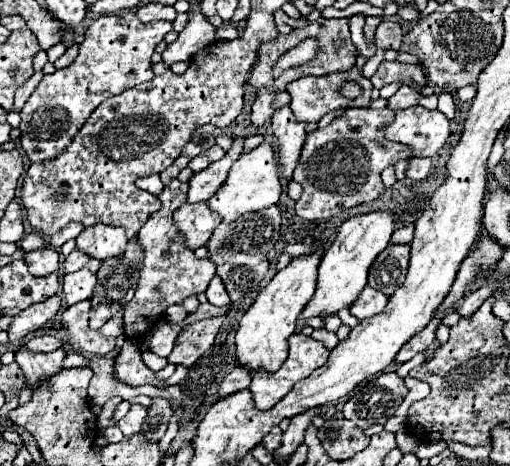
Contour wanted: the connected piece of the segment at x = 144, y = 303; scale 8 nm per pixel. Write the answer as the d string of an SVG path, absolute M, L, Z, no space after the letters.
M177 178L171 180L159 196L163 208L151 214L151 218L141 226L137 234L137 244L143 248L143 266L135 296L127 304L123 316L123 330L127 338L141 342L157 326L157 322L165 318L165 310L169 306L183 304L185 298L205 292L215 274L215 264L211 264L209 258L205 260L195 258L195 254L189 248L185 248L183 238L173 226L173 212L185 204L185 198L187 198L187 182L179 182Z

